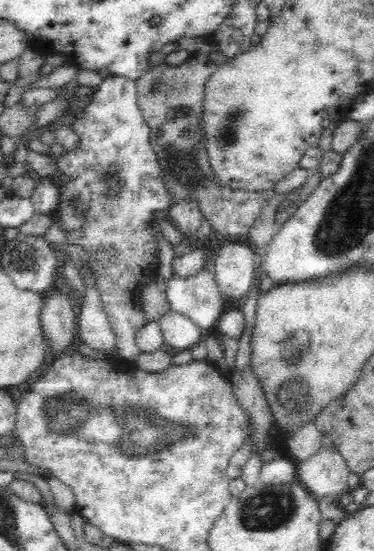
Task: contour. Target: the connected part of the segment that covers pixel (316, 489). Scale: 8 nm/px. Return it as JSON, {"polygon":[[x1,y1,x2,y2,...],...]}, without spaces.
{"polygon":[[321,447,307,461,298,462,296,465,297,478,304,485,304,487,318,499,321,496,340,496,344,492,347,492,348,488,348,477,350,475,350,469,348,468,347,462,341,456,341,453,335,447]]}

